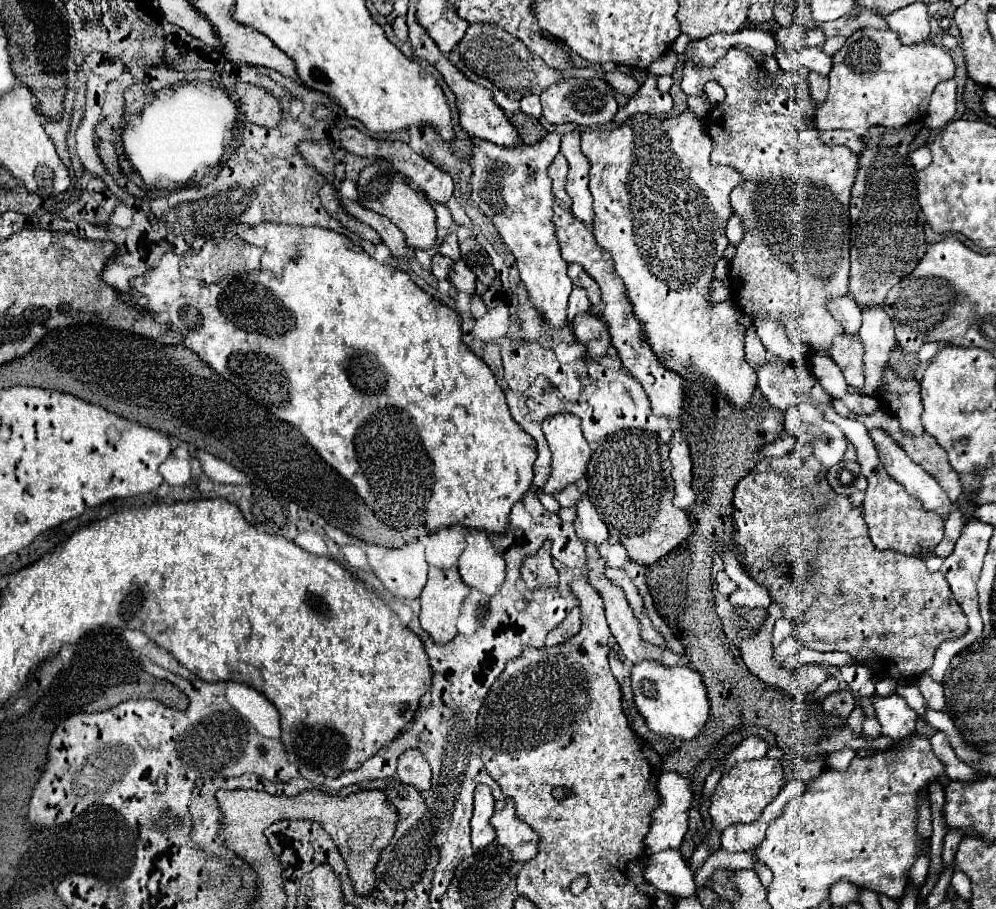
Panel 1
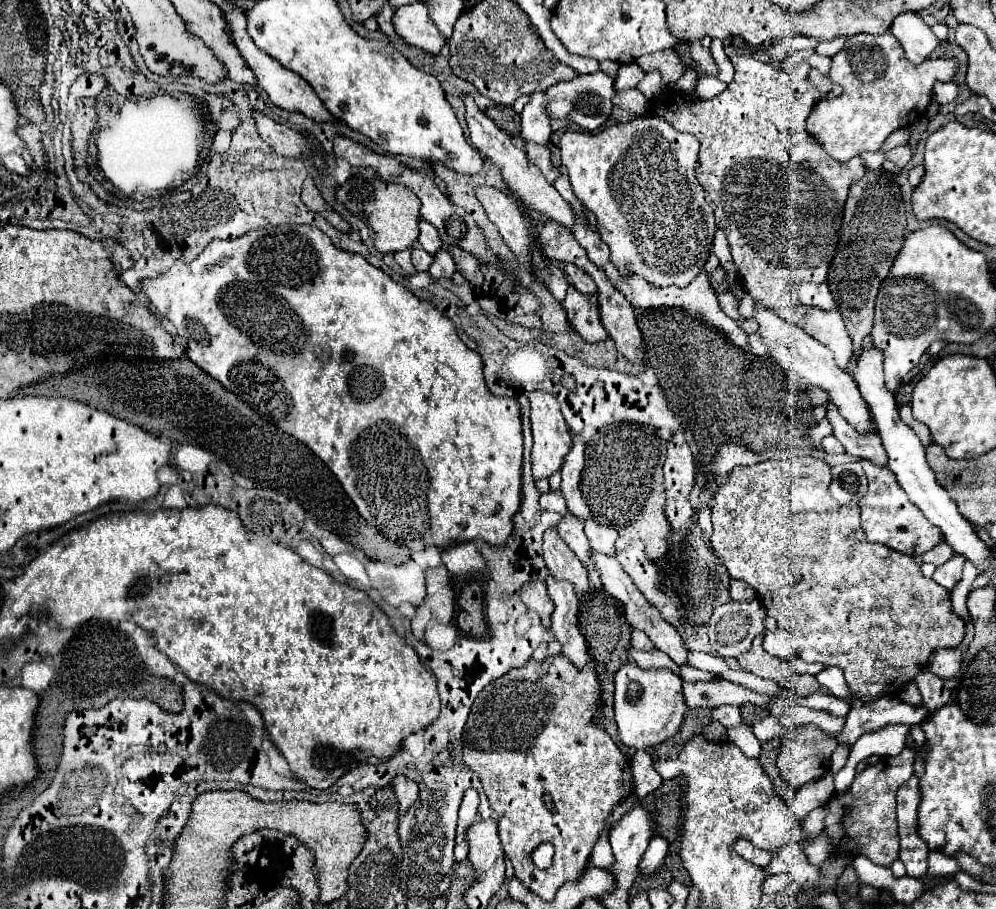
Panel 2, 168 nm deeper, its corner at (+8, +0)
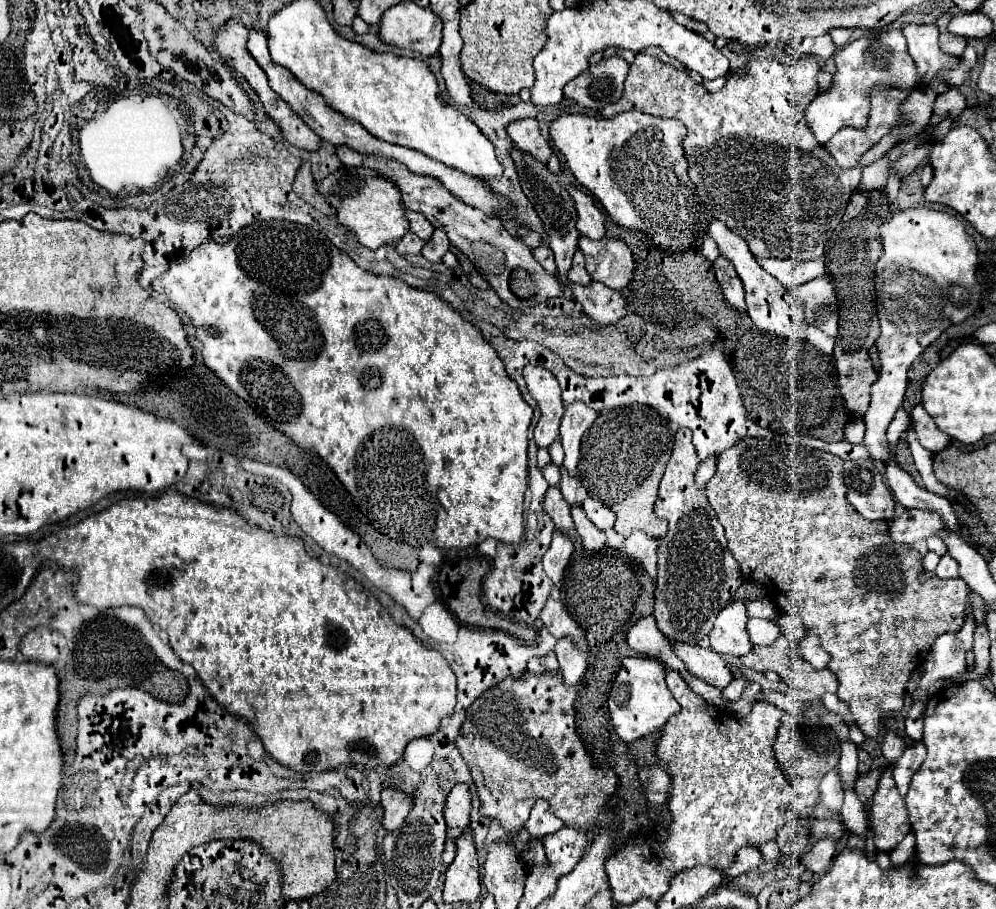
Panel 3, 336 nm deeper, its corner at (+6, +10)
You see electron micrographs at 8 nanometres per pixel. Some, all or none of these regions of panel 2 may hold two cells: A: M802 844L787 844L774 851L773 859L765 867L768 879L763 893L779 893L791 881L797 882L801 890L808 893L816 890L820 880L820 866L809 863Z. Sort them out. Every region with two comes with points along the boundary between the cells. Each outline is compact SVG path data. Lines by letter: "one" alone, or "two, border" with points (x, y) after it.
A: two, border (768, 876), (785, 871), (791, 875), (793, 880)

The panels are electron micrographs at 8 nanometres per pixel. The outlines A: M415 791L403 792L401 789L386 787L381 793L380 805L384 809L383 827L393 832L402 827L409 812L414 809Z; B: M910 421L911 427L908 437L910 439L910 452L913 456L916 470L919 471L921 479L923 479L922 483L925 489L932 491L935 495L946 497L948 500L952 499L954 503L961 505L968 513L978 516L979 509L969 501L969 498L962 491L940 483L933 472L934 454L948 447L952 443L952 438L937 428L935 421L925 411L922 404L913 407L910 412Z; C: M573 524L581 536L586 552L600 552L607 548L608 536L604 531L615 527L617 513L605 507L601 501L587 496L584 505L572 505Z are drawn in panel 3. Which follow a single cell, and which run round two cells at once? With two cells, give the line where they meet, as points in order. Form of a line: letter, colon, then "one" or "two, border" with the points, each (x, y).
A: one
B: two, border (911, 426), (918, 442), (933, 454)
C: two, border (582, 506), (584, 514), (603, 531)

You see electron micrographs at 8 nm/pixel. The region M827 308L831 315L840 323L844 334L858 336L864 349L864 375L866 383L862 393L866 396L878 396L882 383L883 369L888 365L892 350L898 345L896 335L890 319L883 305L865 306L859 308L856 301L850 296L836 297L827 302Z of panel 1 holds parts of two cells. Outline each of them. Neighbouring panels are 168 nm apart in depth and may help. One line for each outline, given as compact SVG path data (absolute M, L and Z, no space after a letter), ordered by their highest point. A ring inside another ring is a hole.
M850 296L836 297L827 302L831 315L840 323L844 334L859 336L862 324L862 308Z
M883 305L862 307L862 324L858 338L863 344L866 376L862 393L866 396L878 396L883 369L888 365L892 350L898 345L892 319Z

